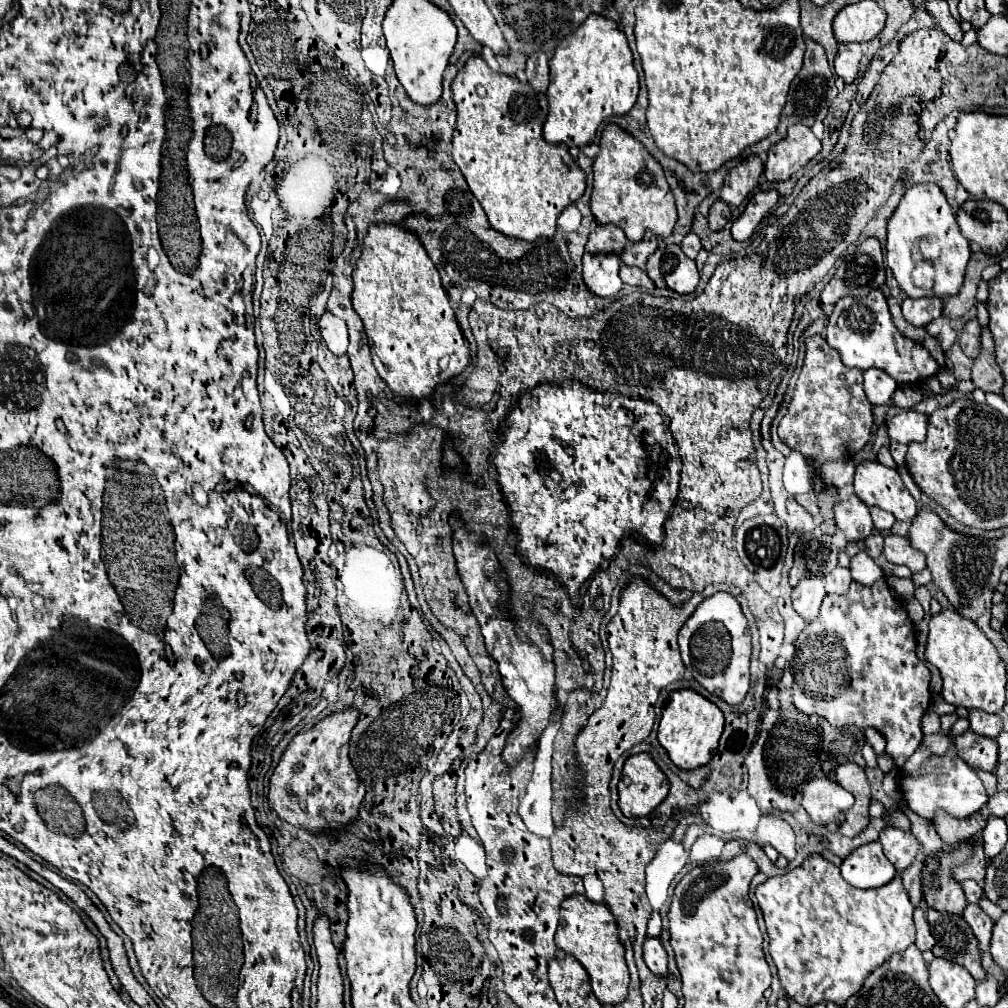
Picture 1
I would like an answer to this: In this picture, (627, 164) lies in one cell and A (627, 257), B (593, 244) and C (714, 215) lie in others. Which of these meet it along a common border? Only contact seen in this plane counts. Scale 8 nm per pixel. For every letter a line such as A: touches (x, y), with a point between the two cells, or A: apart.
A: touches (643, 236)
B: touches (615, 225)
C: apart

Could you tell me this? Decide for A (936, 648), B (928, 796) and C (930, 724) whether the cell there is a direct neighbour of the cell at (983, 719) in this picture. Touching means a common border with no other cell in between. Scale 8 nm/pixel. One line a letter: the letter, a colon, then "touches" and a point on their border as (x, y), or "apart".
A: touches (984, 710)
B: apart
C: apart

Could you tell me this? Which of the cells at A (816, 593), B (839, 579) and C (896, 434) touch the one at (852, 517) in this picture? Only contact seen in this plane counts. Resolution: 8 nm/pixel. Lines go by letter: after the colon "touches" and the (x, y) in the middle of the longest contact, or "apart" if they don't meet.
A: apart
B: apart
C: apart

